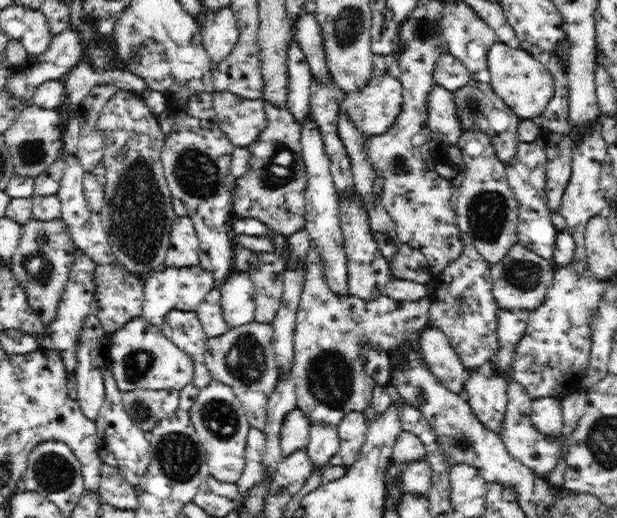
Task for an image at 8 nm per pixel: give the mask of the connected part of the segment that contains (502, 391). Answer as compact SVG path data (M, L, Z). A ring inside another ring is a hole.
M498 370L492 376L470 371L465 382L465 399L472 407L476 419L492 433L500 434L507 407L509 379Z

